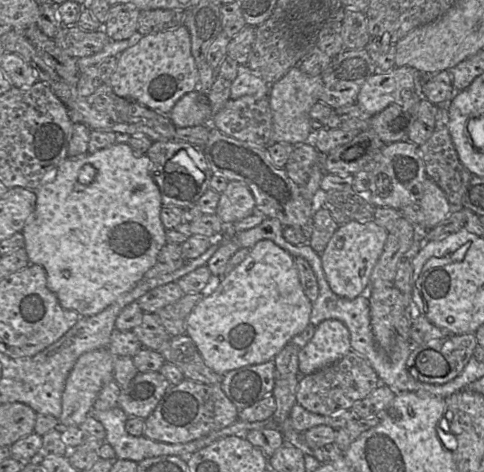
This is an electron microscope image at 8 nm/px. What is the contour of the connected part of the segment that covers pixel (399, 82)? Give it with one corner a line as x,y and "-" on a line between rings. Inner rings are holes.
394,67
390,71
375,71
362,85
356,104
370,115
384,110
402,97
403,91
414,91
414,68

